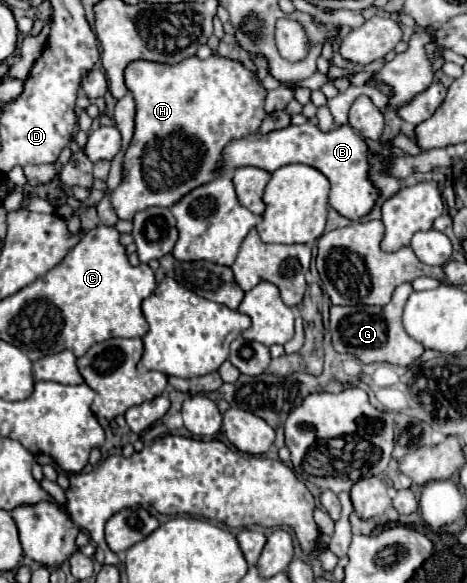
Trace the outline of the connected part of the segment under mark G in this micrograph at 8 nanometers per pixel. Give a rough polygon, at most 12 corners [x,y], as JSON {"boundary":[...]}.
{"boundary":[[411,283],[387,305],[331,307],[337,353],[411,365],[425,347],[401,313]]}

